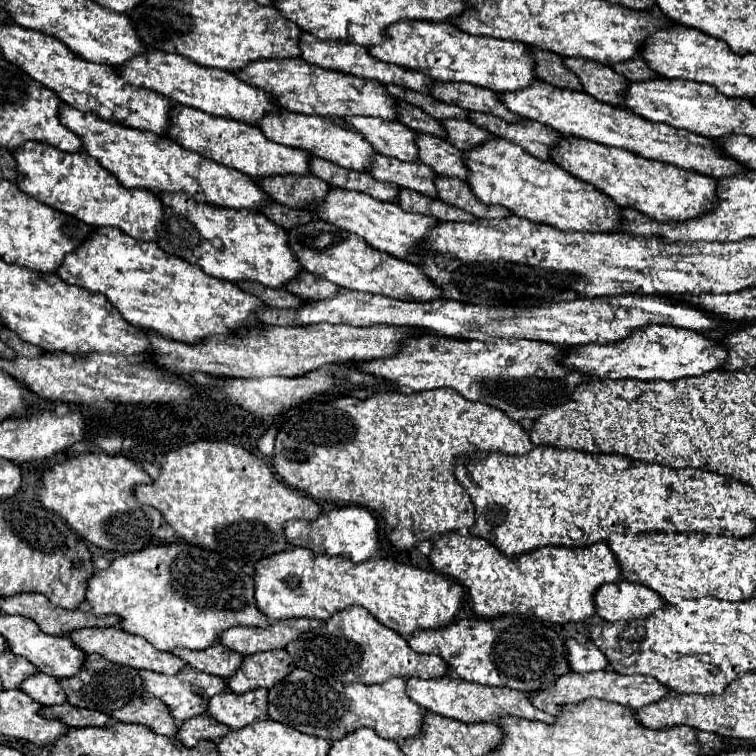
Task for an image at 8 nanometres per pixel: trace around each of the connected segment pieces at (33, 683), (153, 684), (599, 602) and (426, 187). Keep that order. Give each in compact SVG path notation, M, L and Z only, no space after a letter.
M34 674L34 676L30 676L22 684L20 690L26 692L36 702L44 704L44 706L66 704L66 692L64 692L64 688L60 686L58 678L52 678L48 674Z
M186 666L182 672L178 672L176 676L166 676L166 674L158 674L158 672L148 672L142 670L140 672L144 676L144 686L148 688L148 692L160 700L164 700L164 704L168 704L172 716L176 718L178 724L202 716L208 712L208 702L214 694L222 694L228 690L228 684L224 682L224 678L220 676L212 676L212 674L204 674L204 672L196 672L190 666Z
M626 580L604 584L596 592L594 600L596 600L596 614L608 622L618 620L630 622L646 618L666 606L666 602L660 596L656 596L654 590Z
M378 154L374 156L370 174L380 182L394 182L430 198L438 196L438 188L434 184L436 172L424 162L400 162L396 158Z

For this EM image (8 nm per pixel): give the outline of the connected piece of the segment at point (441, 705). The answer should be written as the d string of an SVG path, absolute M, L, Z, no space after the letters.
M444 676L444 678L434 678L434 680L422 680L422 678L408 678L406 680L406 690L416 704L428 708L434 714L448 716L460 722L498 722L504 716L518 716L518 718L528 718L528 720L540 720L546 724L554 724L556 718L534 708L532 702L528 700L526 694L512 690L512 688L488 688L482 684L472 684L454 676Z

